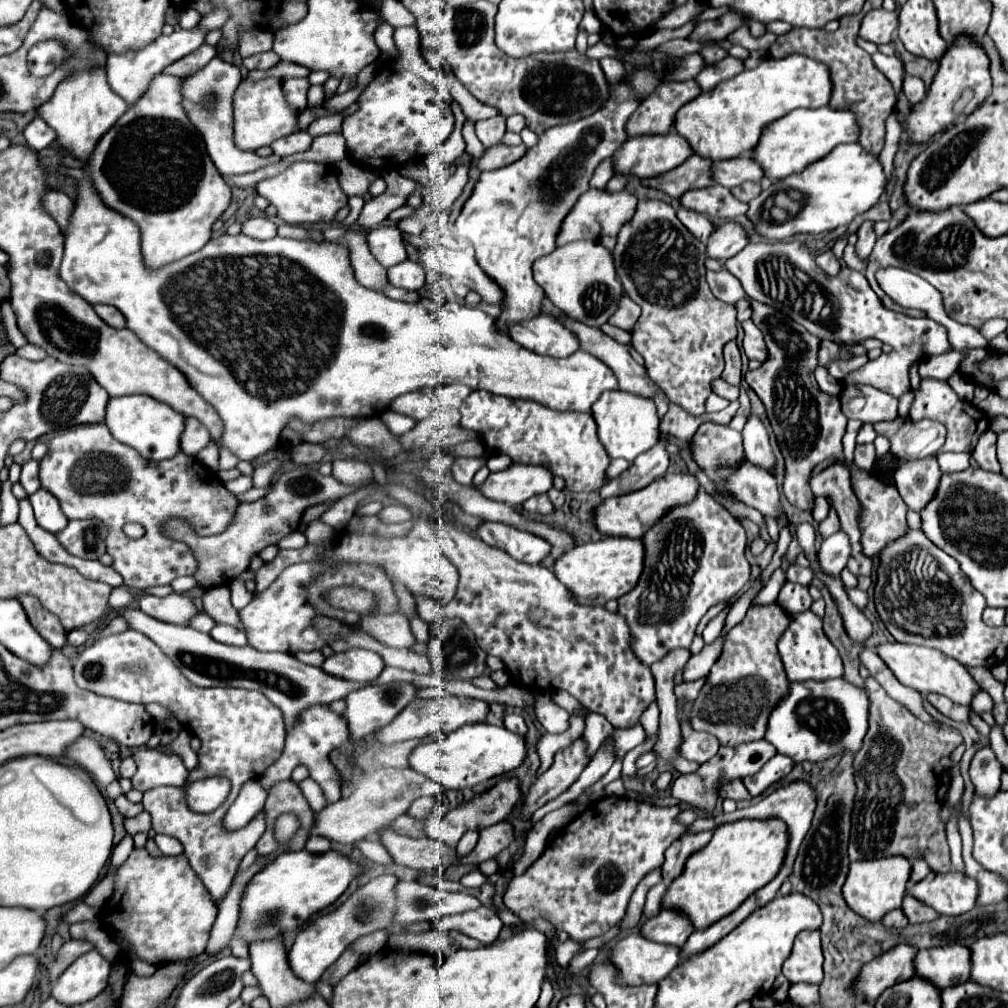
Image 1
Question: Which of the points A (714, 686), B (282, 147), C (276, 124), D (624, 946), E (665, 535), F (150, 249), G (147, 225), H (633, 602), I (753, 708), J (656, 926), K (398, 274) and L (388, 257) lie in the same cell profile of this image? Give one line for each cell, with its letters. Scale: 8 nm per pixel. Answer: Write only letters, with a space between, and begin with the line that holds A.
A I
B
C
D
E H
F G
J
K
L

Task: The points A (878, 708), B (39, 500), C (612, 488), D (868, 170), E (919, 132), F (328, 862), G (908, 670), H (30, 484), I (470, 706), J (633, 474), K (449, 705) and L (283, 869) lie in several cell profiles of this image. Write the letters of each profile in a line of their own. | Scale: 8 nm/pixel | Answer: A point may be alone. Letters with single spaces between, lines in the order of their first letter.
A
B
C J
D
E
F L
G
H
I K

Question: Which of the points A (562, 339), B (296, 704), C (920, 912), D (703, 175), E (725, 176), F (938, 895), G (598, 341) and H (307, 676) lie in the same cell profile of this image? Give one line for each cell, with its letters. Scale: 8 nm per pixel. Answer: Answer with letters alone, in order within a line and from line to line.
A
B H
C
D
E
F
G

